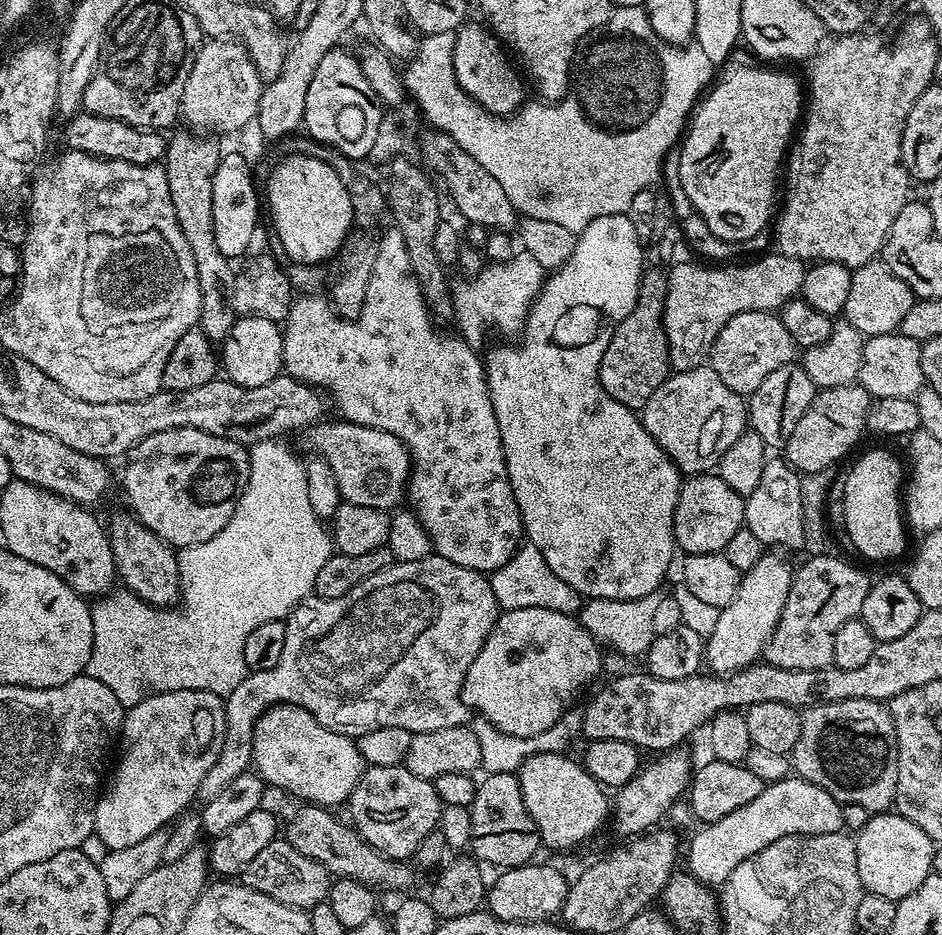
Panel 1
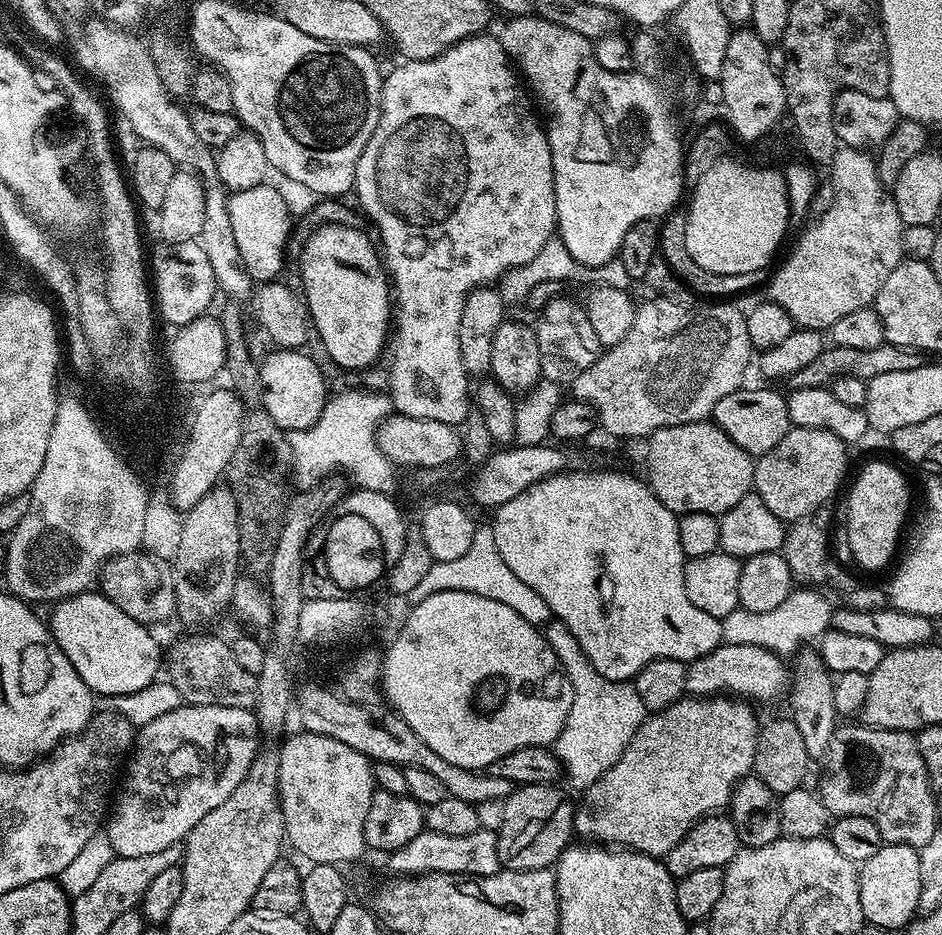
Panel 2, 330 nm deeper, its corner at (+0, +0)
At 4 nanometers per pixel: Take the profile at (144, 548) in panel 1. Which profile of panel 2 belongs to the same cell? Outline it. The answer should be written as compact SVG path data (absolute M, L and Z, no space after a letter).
M208 636L205 640L180 640L172 649L167 649L166 652L166 672L169 672L170 683L176 687L177 697L185 704L201 704L202 706L230 706L231 708L250 708L255 709L256 699L258 698L258 682L256 681L256 676L250 674L246 670L242 670L242 666L238 666L238 662L234 659L234 654L232 653L229 641L226 639L219 640L216 636Z

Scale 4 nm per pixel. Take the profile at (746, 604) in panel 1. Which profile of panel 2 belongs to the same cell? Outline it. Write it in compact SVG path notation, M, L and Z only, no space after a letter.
M727 695L707 698L682 698L669 708L653 712L634 734L626 750L600 775L598 782L583 789L584 796L575 805L574 832L588 842L619 846L644 856L667 857L674 846L704 816L727 809L736 783L753 771L756 739L761 725L756 724L753 705Z

